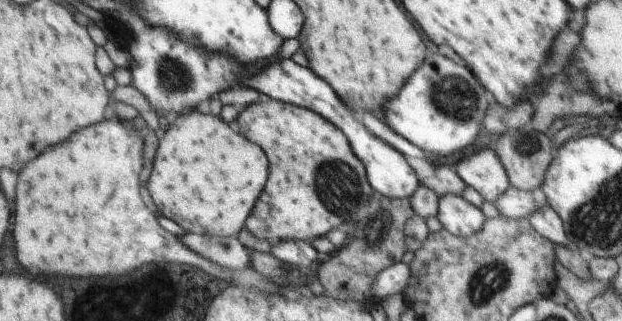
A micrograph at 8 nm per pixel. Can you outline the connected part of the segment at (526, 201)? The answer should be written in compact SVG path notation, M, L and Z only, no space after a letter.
M512 186L494 205L501 215L512 219L528 219L540 209L540 203L533 192L517 190Z

